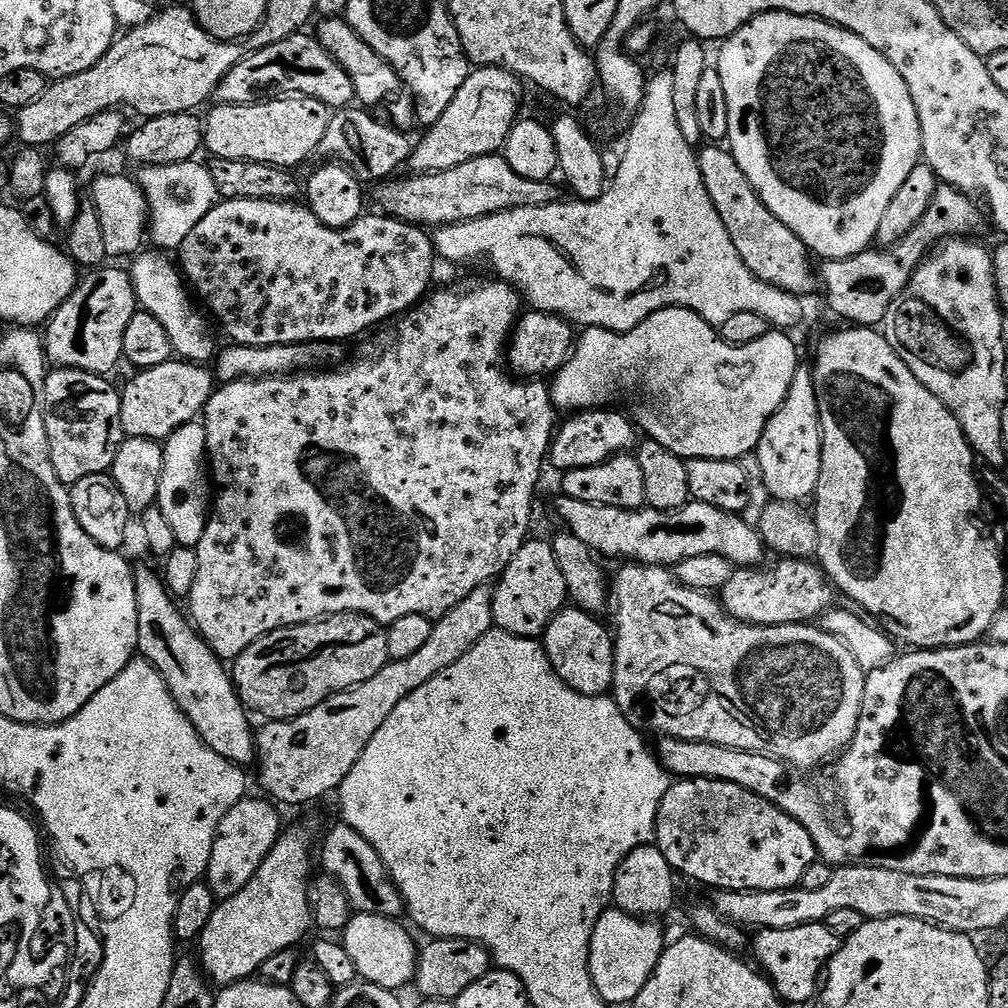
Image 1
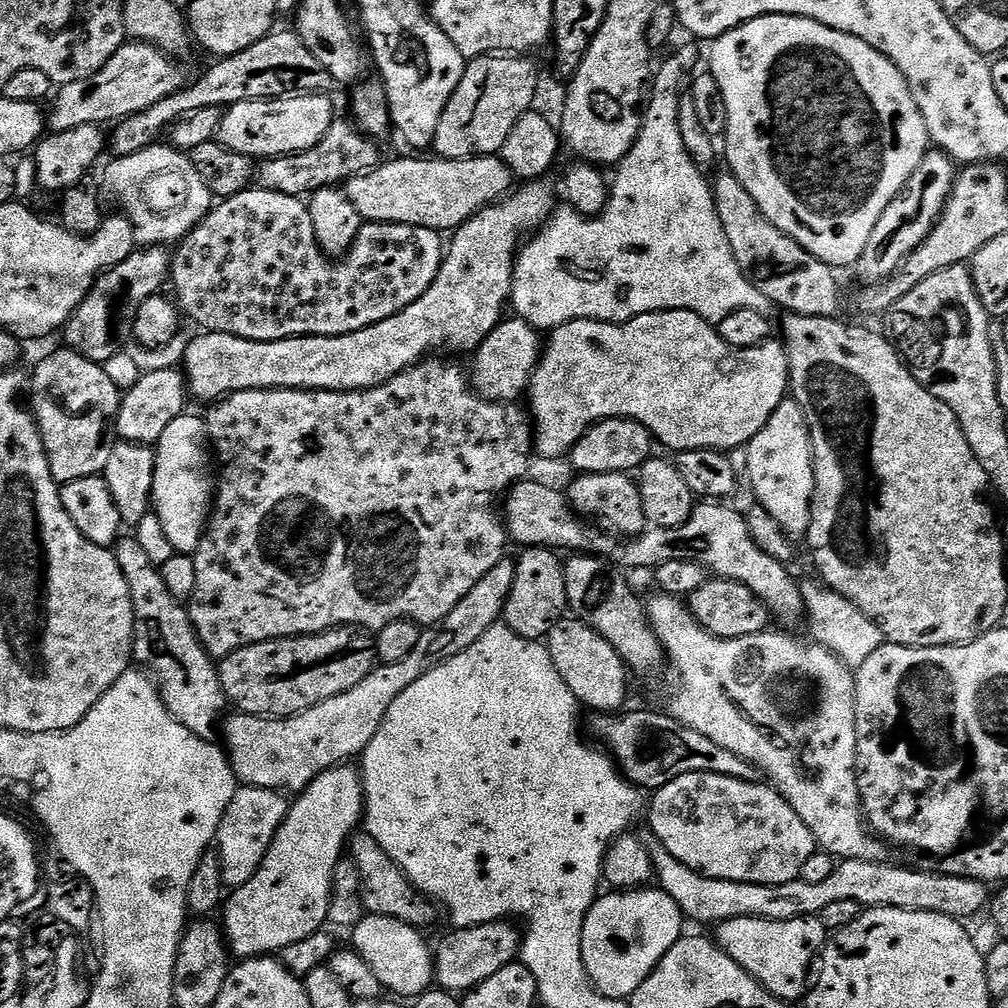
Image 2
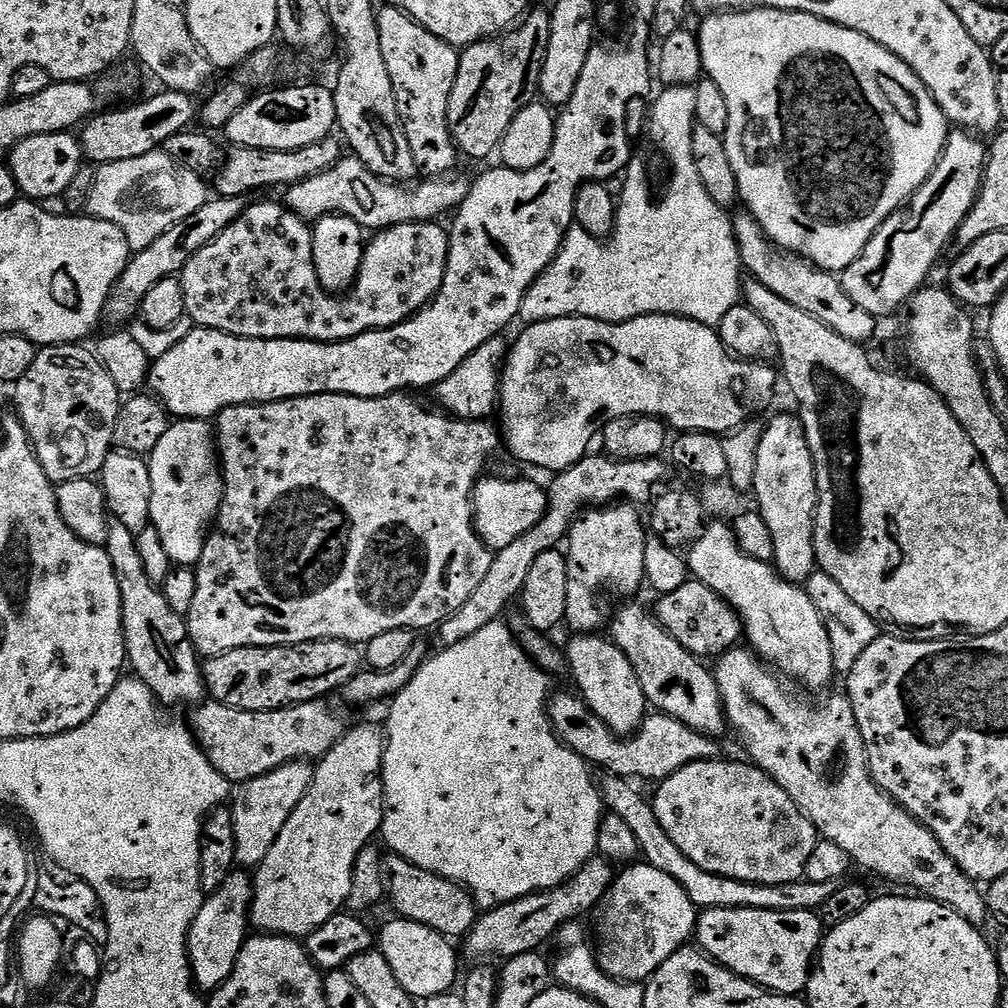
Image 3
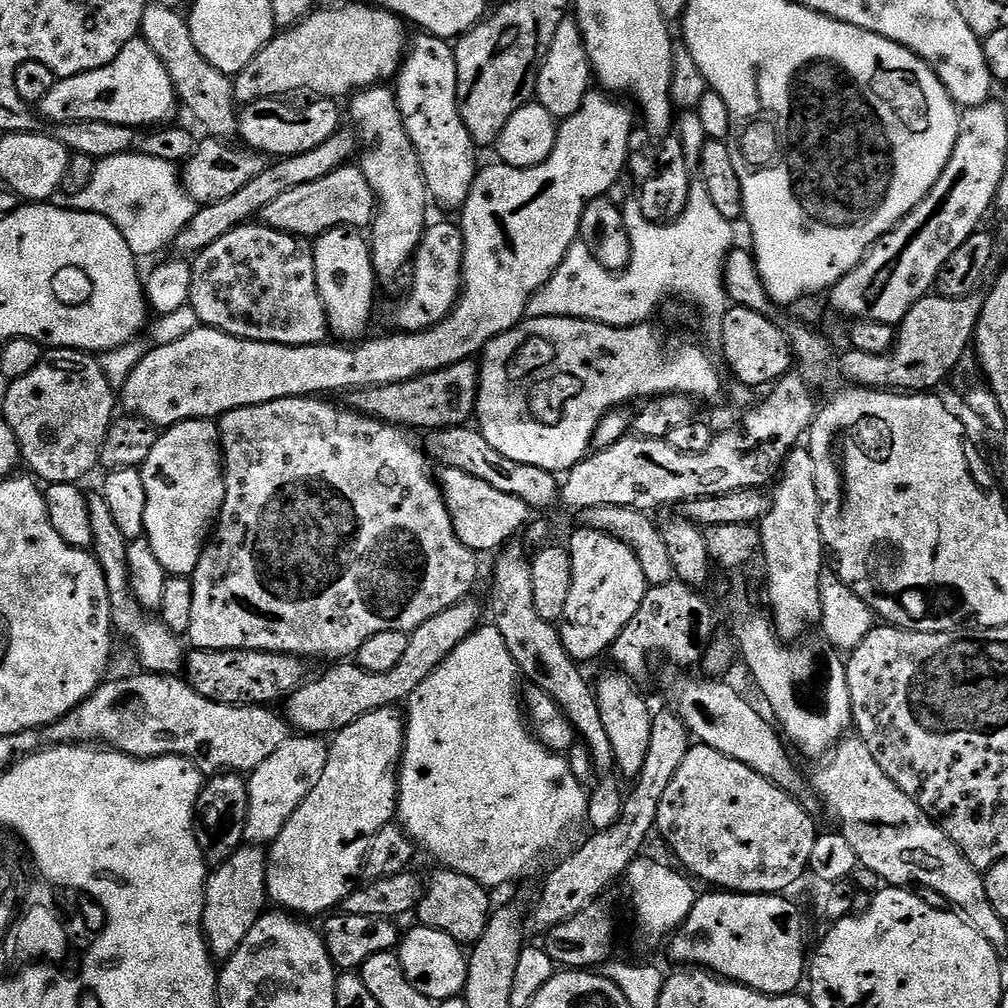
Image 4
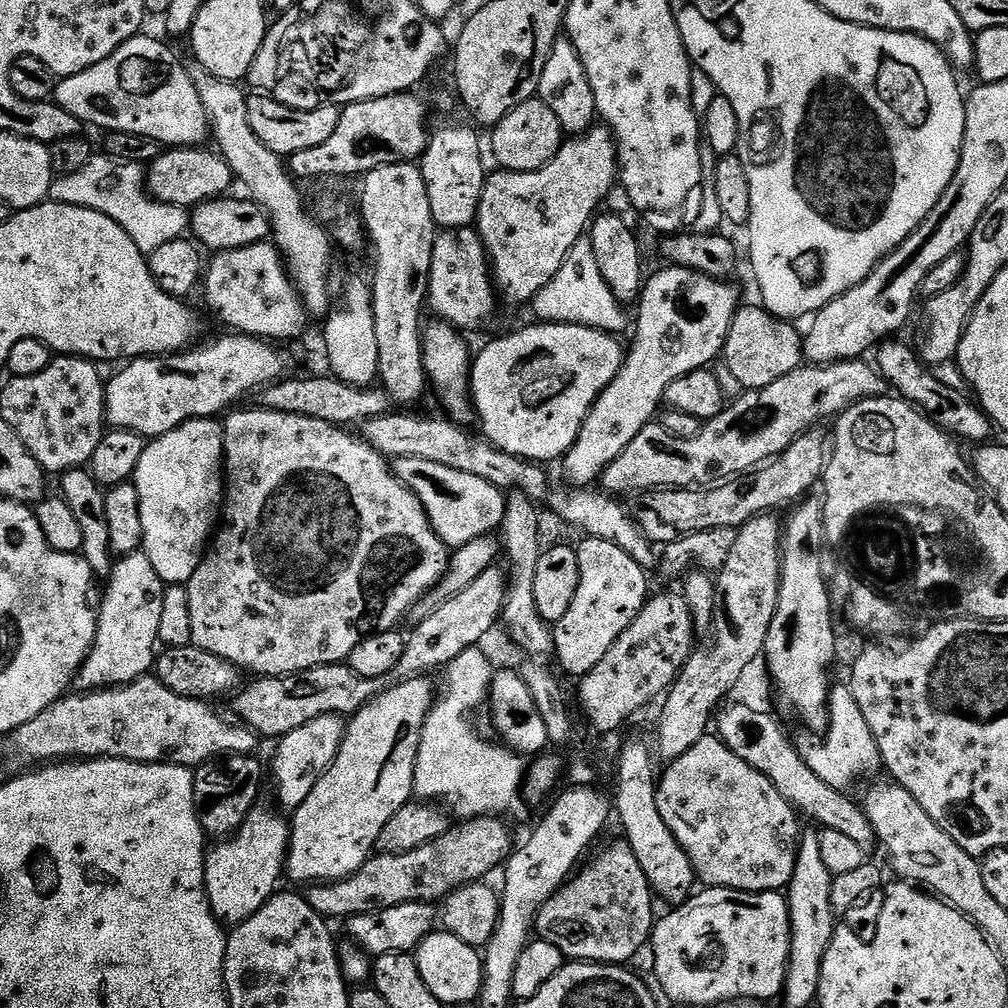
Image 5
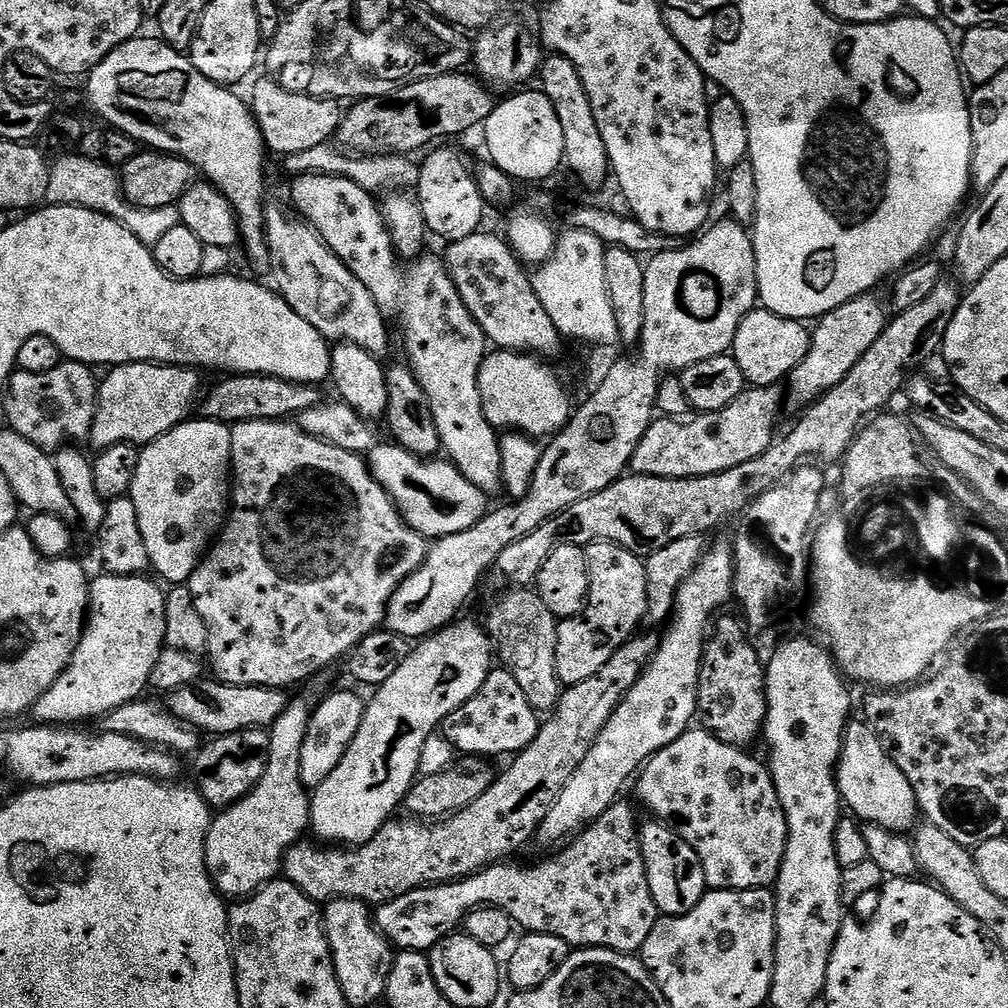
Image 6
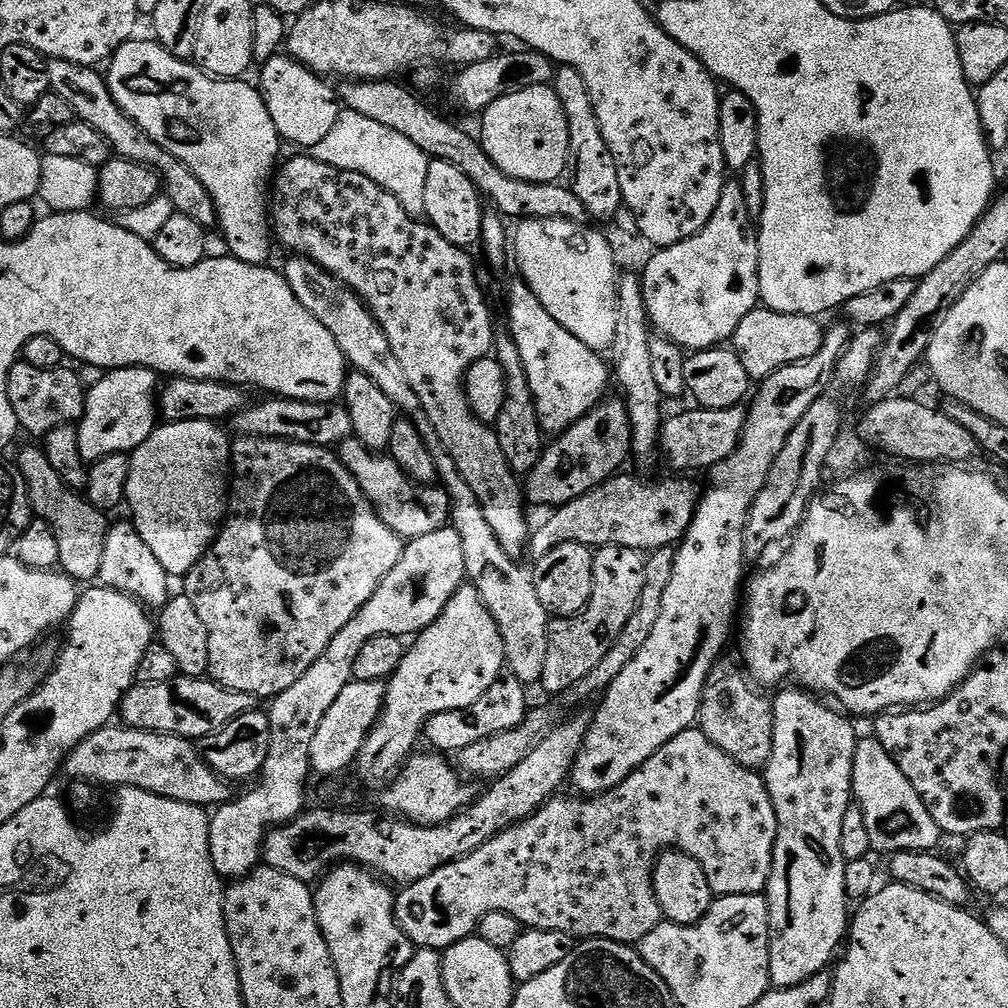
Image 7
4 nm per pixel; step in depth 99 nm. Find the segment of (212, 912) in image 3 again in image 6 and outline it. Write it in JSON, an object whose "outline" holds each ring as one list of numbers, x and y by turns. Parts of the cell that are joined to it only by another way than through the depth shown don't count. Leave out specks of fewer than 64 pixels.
{"outline":[[289,699,282,714,274,721,268,732,270,754,262,778,256,783,254,790,250,790,250,794,246,794,226,810,217,811,212,817,212,824,206,834,204,861,212,885,225,898,253,896,262,885,277,879,284,867,284,855,288,849,299,844,305,833,309,831,312,823,312,801,309,789,300,781,300,775,302,774,302,742,306,742,306,730,312,721,313,711,313,701]]}

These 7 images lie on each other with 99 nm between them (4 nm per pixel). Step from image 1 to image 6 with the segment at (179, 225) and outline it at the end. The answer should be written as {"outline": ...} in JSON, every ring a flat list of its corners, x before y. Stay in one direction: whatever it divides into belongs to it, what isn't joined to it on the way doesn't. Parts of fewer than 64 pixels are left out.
{"outline":[[64,154,59,157,57,164,53,163,48,170,48,194,46,197,49,205,65,204,89,208,103,216,114,218,138,242,149,246,157,244,168,231,180,223,180,209,176,206,162,206,161,208,136,208,124,196,124,187,120,185,120,174,117,169,108,164,89,160,87,155]]}

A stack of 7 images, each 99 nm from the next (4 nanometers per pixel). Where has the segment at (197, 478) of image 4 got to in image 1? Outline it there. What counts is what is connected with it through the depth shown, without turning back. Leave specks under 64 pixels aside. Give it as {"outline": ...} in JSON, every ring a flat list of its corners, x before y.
{"outline":[[193,422,174,430,163,445,164,465,162,482,158,486,158,507,174,529,177,545,196,549,198,542,202,542,210,515,210,465,203,423]]}

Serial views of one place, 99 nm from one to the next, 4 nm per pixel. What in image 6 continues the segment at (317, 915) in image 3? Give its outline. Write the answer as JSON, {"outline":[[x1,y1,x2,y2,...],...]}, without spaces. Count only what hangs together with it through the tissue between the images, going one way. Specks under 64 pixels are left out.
{"outline":[[457,619,447,628,421,639,409,651,406,662,398,666,398,671,373,691,376,693,372,701,367,701,362,726,358,726,358,734,354,734,354,742,350,742,342,762,330,770,330,778,326,778,326,782,319,784,311,793,310,832,317,841,335,842,340,846,359,846,370,842,380,827,397,815,396,807,399,809,403,805,404,796,421,775,422,746,426,746,428,739,437,735,451,712,470,702,470,698,482,690,488,673,494,668,494,645,481,625,479,628,474,621,464,619]]}

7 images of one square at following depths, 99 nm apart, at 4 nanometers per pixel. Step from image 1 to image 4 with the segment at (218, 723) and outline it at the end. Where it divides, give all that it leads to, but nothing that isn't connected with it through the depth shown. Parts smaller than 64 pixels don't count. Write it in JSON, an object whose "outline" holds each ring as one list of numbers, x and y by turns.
{"outline":[[103,494,88,496,88,513,90,514,90,530,94,530,91,553,102,566,102,574,106,578,106,590,110,594,112,607,112,626,117,633,120,632,132,643,136,656,145,673,148,674,176,674,184,667,186,655,185,645,181,637,175,636,155,615,149,614,136,600,130,582,128,569,128,539,118,530,114,523,114,514,110,506,106,506]]}

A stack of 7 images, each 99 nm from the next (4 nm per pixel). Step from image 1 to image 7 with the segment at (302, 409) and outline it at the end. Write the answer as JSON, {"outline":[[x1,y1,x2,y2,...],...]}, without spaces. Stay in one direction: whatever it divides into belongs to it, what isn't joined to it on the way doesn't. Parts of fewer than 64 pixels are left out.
{"outline":[[242,436,231,441,232,459,230,461,230,507,226,512,226,519,213,542,201,560,189,570,188,575,183,577,183,595,194,602,198,609,198,618,202,618,202,623,206,625,206,634,210,634,210,666,208,676,220,684,223,688,245,692,257,698,271,698,282,694,282,690,290,690,314,662,330,646,330,642,342,626,350,622,364,606,374,598,374,590,398,566,398,560,404,553,406,541,376,513,367,498,362,494,354,474,346,470,346,466,340,461,339,455,333,449,319,448,309,444,299,444,289,440,274,440,272,438,250,438]]}

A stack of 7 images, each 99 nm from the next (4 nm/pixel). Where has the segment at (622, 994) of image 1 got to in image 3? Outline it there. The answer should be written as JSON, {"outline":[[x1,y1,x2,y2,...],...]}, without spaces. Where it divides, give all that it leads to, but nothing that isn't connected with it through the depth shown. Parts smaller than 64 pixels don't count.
{"outline":[[633,862,615,877,603,900,598,905,596,916,596,962,607,976,625,982,644,982,654,975,679,948,693,939,698,919,698,909,692,904,686,890,679,882,647,862]]}

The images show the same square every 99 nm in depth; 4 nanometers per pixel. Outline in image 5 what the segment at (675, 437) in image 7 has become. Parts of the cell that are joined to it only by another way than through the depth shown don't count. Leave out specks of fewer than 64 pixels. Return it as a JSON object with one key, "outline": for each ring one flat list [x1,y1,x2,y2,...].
{"outline":[[867,359,839,360,833,364,810,364,796,368,786,378,770,382,770,386,750,388,741,391,736,401,729,403,714,419,707,421,694,438,674,438,659,422,645,426,642,434,606,466,602,477,605,493,624,498,627,492,639,494,658,488,695,488,712,486,717,482,728,482,773,461,789,448,803,432,809,431,819,420,835,418,840,413,862,400,871,400,874,396,889,395,890,385,879,371]]}

